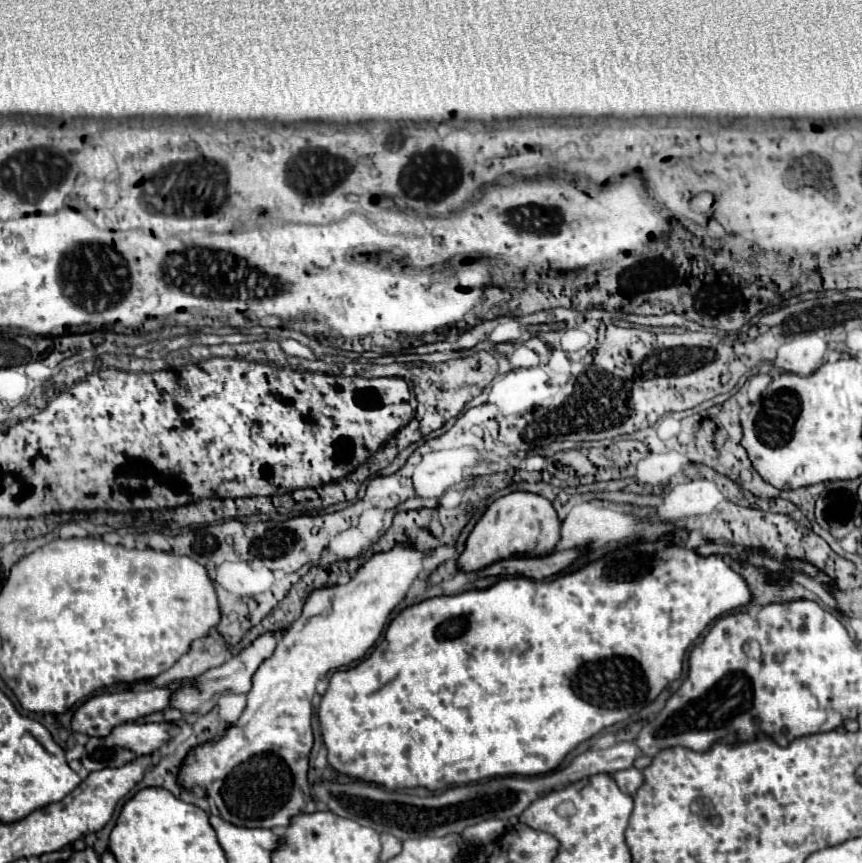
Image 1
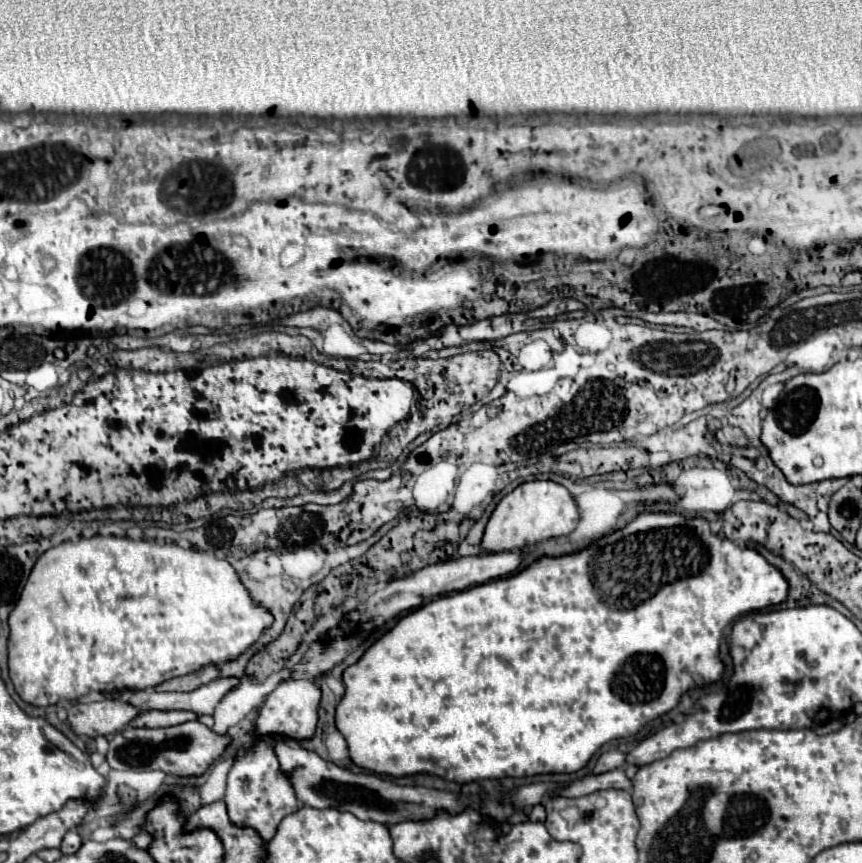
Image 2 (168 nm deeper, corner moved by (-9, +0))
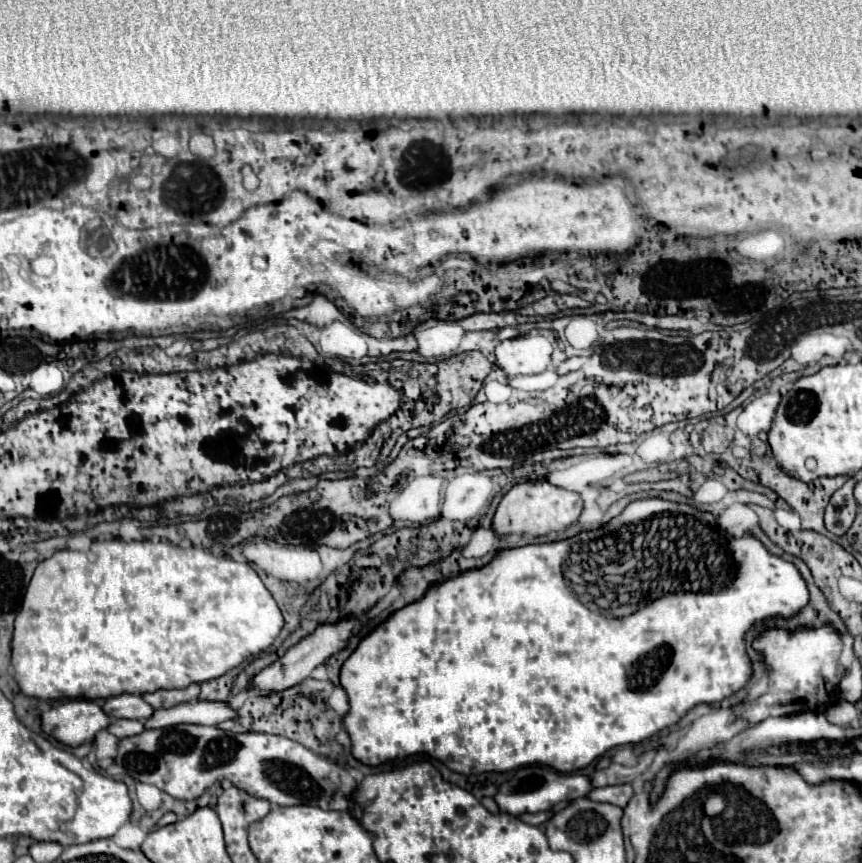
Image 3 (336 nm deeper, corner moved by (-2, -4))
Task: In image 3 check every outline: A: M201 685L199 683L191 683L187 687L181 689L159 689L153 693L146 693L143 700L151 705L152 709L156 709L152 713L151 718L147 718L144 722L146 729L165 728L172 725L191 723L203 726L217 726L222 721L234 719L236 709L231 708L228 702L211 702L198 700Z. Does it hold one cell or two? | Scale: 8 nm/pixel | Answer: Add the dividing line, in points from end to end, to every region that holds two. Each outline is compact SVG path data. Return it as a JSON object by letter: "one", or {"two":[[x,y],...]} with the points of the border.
{"A":{"two":[[197,700],[190,700],[156,710]]}}

